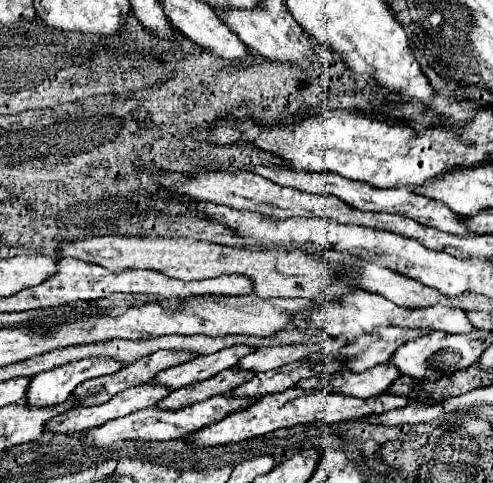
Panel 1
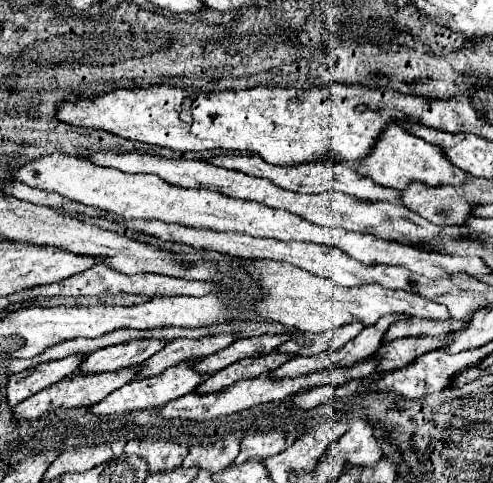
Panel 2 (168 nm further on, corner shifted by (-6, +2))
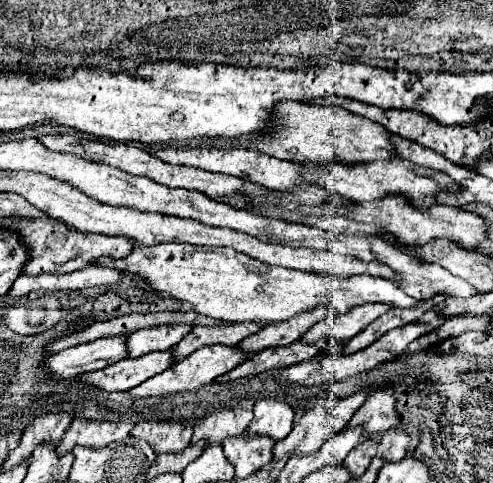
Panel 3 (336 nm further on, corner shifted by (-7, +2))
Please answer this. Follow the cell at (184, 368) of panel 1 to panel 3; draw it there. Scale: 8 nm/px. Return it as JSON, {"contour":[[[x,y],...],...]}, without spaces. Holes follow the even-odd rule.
{"contour":[[[312,309],[308,313],[302,313],[300,317],[294,317],[292,321],[266,325],[266,327],[262,327],[262,331],[240,341],[238,349],[242,349],[246,355],[254,355],[268,347],[278,347],[278,345],[284,347],[284,345],[300,339],[314,323],[318,323],[326,315],[328,315],[328,309]]]}

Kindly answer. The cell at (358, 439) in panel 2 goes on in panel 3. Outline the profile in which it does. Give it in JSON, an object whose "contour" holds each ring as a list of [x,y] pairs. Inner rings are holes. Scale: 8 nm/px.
{"contour":[[[378,389],[372,391],[366,399],[366,403],[354,413],[346,429],[352,429],[360,425],[364,429],[366,437],[372,437],[372,433],[384,433],[384,429],[396,427],[398,417],[396,417],[396,399],[392,395],[392,389]]]}

